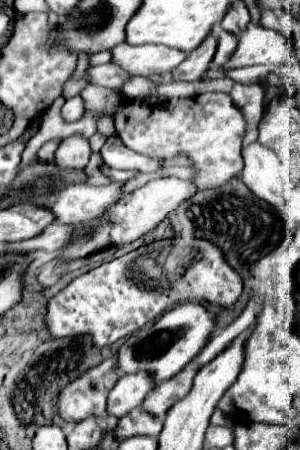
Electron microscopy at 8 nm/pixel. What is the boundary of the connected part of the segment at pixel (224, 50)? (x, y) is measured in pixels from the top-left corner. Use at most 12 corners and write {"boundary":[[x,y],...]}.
{"boundary":[[221,31],[213,62],[223,65],[236,50],[238,36]]}

